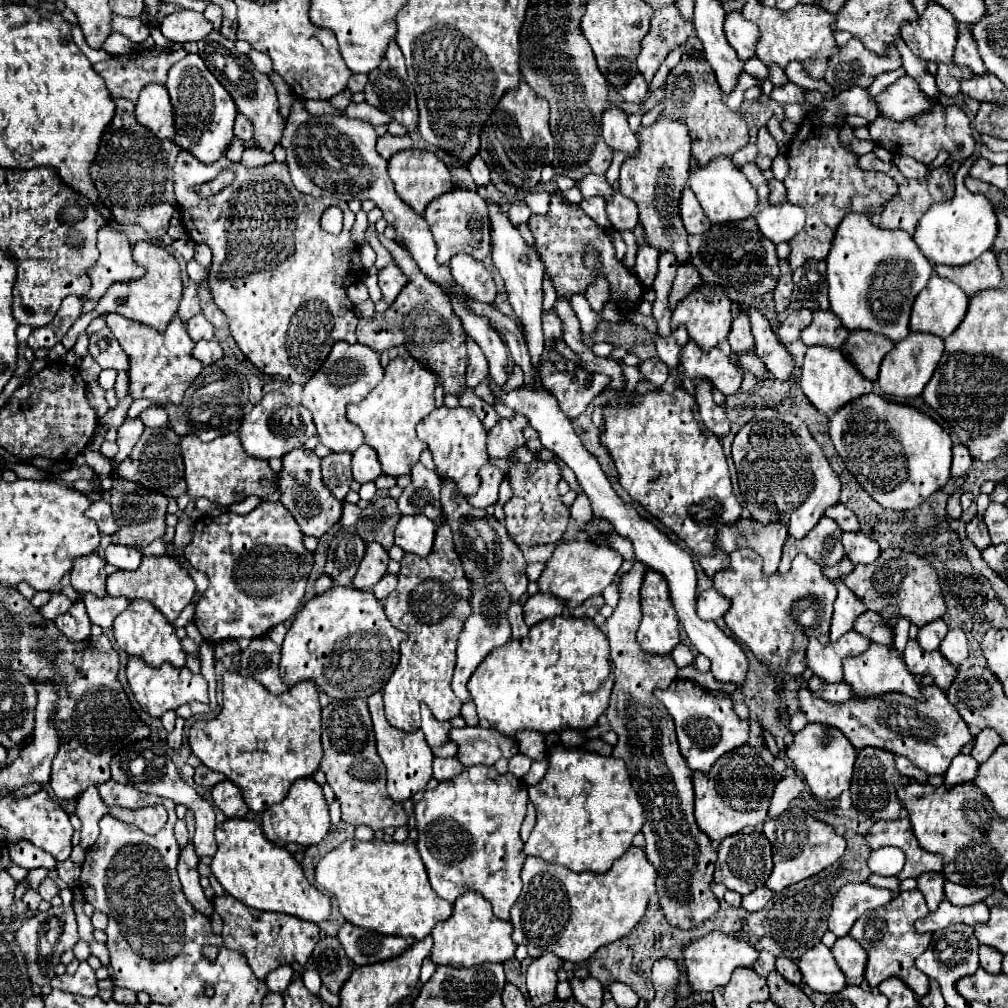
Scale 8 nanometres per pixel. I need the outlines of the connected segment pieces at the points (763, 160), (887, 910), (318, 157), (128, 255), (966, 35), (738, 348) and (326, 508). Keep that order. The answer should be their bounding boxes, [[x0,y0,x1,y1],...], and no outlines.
[[756,128,778,170],[850,890,932,998],[280,98,464,296],[88,228,146,302],[954,24,986,76],[728,314,754,354],[278,446,342,538]]

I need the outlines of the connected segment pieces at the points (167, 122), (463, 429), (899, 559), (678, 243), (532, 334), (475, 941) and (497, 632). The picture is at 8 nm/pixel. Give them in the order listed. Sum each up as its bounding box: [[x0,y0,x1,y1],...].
[[136,84,174,140],[418,408,488,496],[842,548,946,628],[620,120,690,264],[488,204,544,374],[432,892,516,966],[452,582,512,702]]

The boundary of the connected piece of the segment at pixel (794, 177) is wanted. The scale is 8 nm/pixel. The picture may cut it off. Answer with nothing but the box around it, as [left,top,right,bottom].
[784,112,896,268]

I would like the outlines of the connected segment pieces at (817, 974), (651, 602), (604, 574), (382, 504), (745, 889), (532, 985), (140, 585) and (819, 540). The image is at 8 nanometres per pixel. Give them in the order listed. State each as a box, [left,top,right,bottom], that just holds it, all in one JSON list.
[[798,944,846,994],[636,570,680,654],[538,542,622,608],[356,496,402,550],[714,828,772,896],[526,954,562,1006],[106,556,196,622],[788,516,844,568]]

